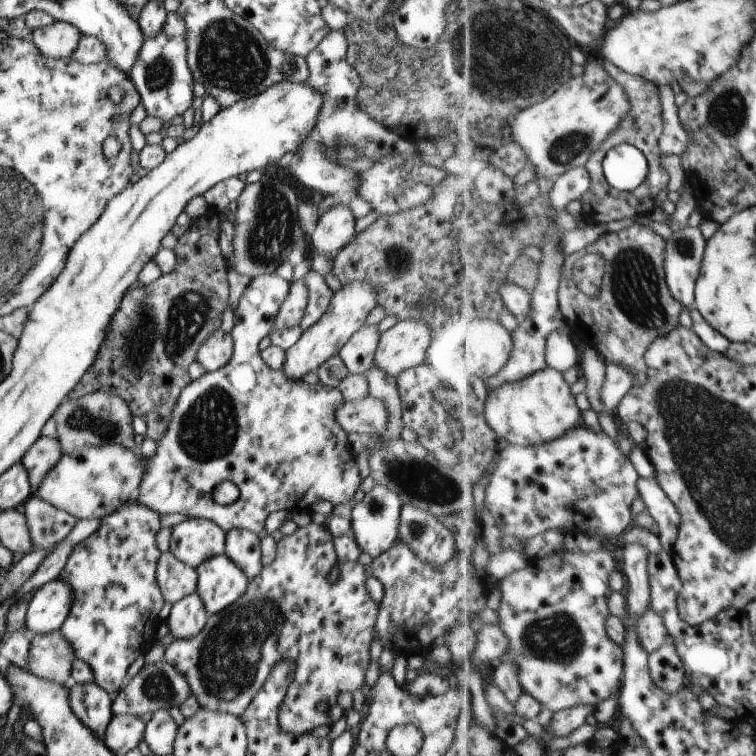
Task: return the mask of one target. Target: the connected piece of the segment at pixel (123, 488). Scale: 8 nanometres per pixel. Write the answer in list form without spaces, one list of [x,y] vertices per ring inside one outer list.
[[[117,444],[82,446],[71,454],[63,454],[32,495],[65,510],[76,519],[98,518],[100,521],[138,494],[142,475],[138,452]]]

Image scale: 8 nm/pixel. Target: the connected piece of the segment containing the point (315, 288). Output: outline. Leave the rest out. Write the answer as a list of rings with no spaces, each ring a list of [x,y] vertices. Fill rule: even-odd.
[[[311,268],[303,281],[308,288],[308,302],[299,327],[305,331],[322,318],[332,300],[333,291],[326,284],[322,274],[314,272]]]

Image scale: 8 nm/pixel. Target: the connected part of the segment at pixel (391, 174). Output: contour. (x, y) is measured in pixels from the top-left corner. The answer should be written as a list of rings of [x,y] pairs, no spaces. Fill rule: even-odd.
[[[402,154],[380,157],[373,168],[360,174],[360,186],[358,186],[357,195],[362,196],[371,208],[380,215],[398,214],[400,211],[426,204],[432,197],[433,188],[442,184],[450,171],[449,166],[438,167],[426,164],[419,154],[415,159],[402,156]]]

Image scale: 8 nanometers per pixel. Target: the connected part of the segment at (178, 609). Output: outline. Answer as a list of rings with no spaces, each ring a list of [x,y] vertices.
[[[194,591],[172,605],[166,621],[174,640],[186,640],[202,632],[208,617],[202,598]]]

